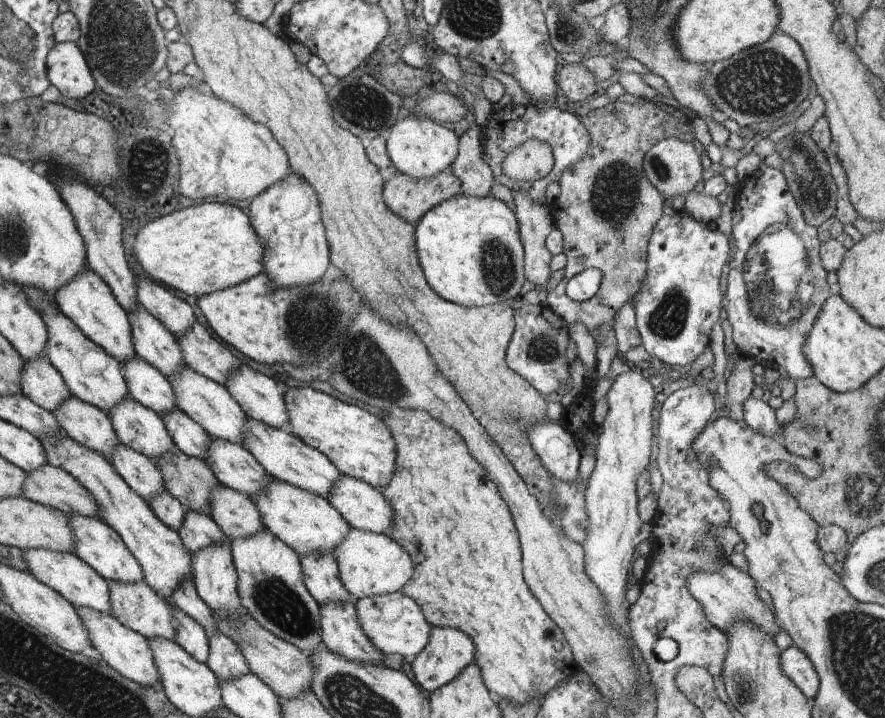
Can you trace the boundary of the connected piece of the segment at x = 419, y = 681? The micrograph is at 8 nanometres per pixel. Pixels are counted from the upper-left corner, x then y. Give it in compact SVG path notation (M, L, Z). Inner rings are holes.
M448 626L431 627L426 646L411 660L415 683L427 695L456 678L465 666L475 662L475 656L475 644L465 632Z

